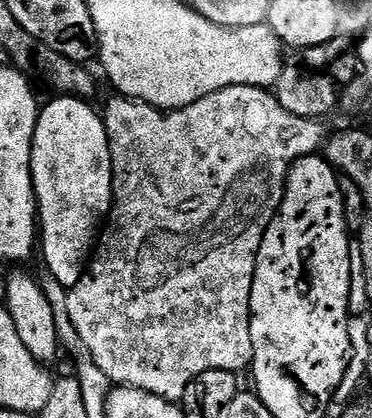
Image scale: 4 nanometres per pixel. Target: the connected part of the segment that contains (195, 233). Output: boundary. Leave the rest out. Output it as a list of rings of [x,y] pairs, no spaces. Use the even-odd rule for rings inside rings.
[[[254,86],[223,88],[190,106],[175,110],[151,108],[149,104],[142,104],[138,100],[115,99],[102,108],[112,159],[112,211],[106,217],[82,278],[68,289],[68,313],[74,330],[78,330],[78,338],[86,342],[86,350],[90,350],[98,370],[106,374],[108,381],[122,388],[137,388],[163,400],[178,402],[186,386],[190,386],[198,374],[206,374],[206,370],[226,370],[240,374],[243,368],[245,371],[251,365],[254,346],[250,338],[250,294],[258,250],[270,222],[280,208],[289,170],[303,156],[321,151],[326,139],[325,125],[288,115],[280,109],[271,91]]]

